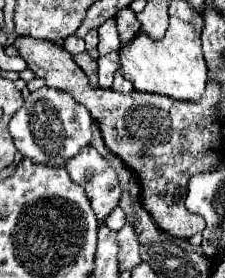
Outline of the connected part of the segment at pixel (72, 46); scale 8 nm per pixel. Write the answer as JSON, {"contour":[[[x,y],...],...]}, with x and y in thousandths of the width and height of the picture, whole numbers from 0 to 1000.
{"contour":[[[311,126],[284,140],[276,169],[311,191],[311,198],[338,198],[338,191],[373,191],[373,140],[347,133],[347,126]]]}

